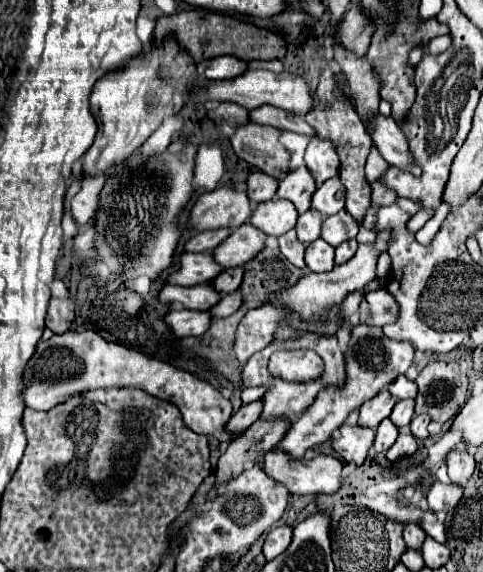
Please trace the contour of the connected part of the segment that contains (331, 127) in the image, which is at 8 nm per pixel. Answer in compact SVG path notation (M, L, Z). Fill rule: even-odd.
M328 61L322 75L320 75L320 85L316 89L316 105L312 107L312 111L306 113L306 121L308 125L312 125L312 129L316 131L318 139L328 139L337 147L338 157L340 157L340 181L344 181L346 187L346 211L358 221L360 225L360 233L356 235L358 243L372 243L376 239L376 233L370 229L362 227L362 219L366 215L366 211L370 209L370 187L364 181L364 163L372 145L370 135L366 133L358 113L352 109L350 101L344 95L344 87L338 87L332 79L334 73L338 73L340 67L336 65L336 61Z

